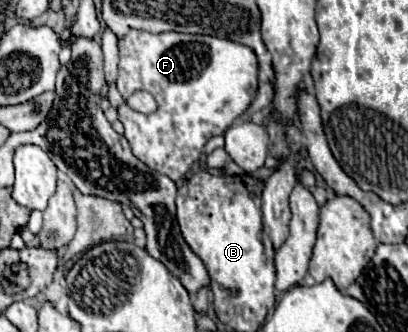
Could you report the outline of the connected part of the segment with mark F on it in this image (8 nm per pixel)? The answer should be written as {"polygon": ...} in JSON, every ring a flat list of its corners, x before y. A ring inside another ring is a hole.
{"polygon":[[132,29,118,39,118,49,118,91,124,99,118,107,118,119,124,125,124,137,144,165,172,181,190,171,204,143,214,135,222,135,252,105,258,93,256,53,230,39,174,31,154,35],[134,91,152,93,158,109,150,115,132,111,126,99]]}

